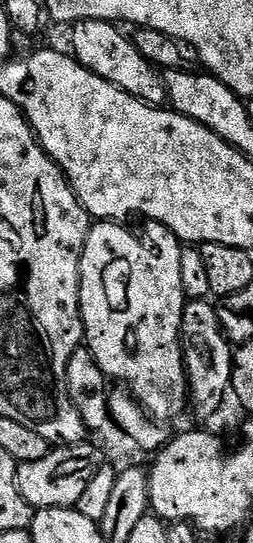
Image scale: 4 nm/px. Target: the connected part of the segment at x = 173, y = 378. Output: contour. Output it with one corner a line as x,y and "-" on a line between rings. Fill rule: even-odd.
101,220
96,224
90,225
89,235
83,248
81,257
81,319
85,325
84,345
95,356
99,368
103,368
106,379
122,382
122,387
127,388
128,393
132,394
150,415
166,414
167,417
173,418
185,406
185,394
187,398
187,367
185,365
185,352
183,349
183,327
185,325
185,307
187,299
185,289
183,288
183,276
179,274
179,260
183,249
182,243
170,234
165,226
156,224
150,225
149,242
153,246
145,247
135,235
120,222
112,220

